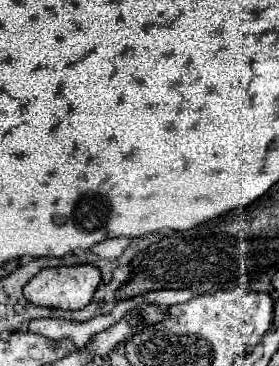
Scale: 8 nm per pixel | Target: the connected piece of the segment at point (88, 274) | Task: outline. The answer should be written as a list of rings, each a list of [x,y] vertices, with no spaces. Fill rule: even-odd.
[[[91,264],[47,268],[47,270],[39,272],[35,278],[31,278],[25,284],[23,294],[35,306],[63,308],[63,310],[81,310],[81,308],[85,308],[91,302],[95,290],[99,286],[99,282],[101,282],[101,272],[95,266],[91,266]]]

